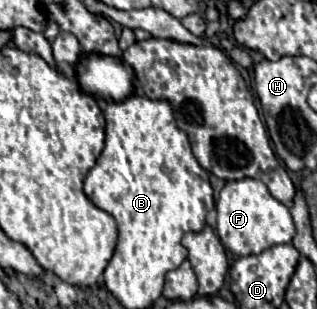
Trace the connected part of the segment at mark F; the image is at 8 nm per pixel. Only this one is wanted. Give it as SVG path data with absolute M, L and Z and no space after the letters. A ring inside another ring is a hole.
M244 178L244 180L226 182L216 204L216 212L218 212L216 232L224 248L236 256L260 254L276 244L290 244L292 238L296 236L296 228L288 208L282 202L278 202L270 194L266 184L260 180Z

